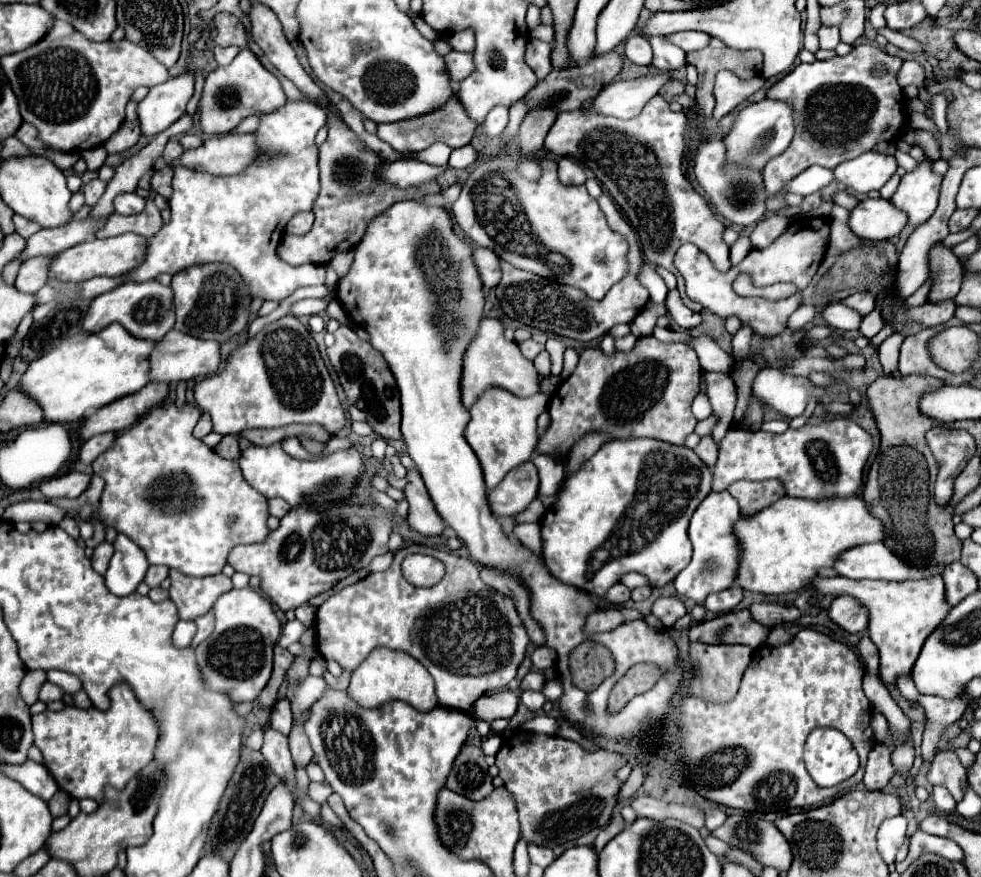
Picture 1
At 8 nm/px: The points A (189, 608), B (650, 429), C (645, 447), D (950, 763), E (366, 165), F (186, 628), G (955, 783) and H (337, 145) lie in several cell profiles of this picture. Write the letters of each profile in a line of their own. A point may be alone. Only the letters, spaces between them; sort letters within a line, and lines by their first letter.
A
B
C
D G
E H
F

